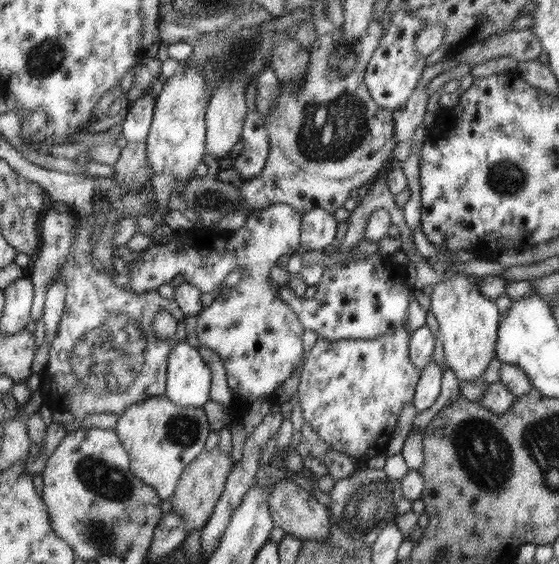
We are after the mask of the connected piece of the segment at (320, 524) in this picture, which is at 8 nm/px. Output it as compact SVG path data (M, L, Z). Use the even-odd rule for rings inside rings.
M287 473L277 480L268 495L268 506L275 526L281 527L285 534L291 534L304 541L323 541L330 533L330 508L320 503L310 490L297 485Z

